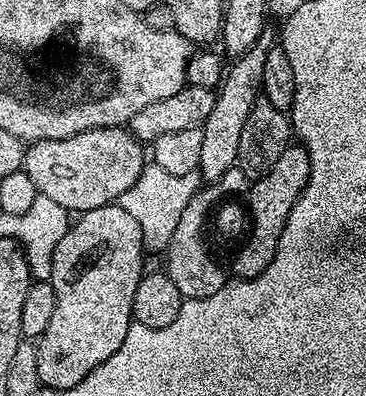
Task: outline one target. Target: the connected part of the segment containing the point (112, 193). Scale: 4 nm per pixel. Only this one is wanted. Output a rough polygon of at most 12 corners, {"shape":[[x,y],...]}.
{"shape":[[125,127],[31,141],[37,193],[79,214],[119,201],[146,163]]}

